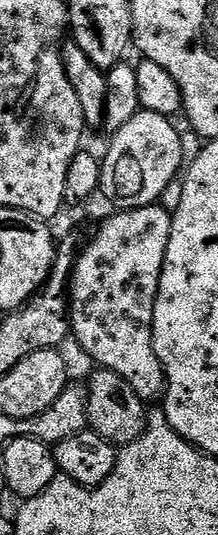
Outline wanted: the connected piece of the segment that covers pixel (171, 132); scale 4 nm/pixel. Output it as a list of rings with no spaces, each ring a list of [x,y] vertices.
[[[139,110],[121,129],[110,136],[111,144],[107,147],[107,156],[102,156],[103,185],[102,191],[106,197],[115,203],[116,208],[130,209],[133,207],[148,207],[150,203],[158,203],[167,186],[175,180],[184,166],[183,150],[179,140],[179,127],[168,116]]]

